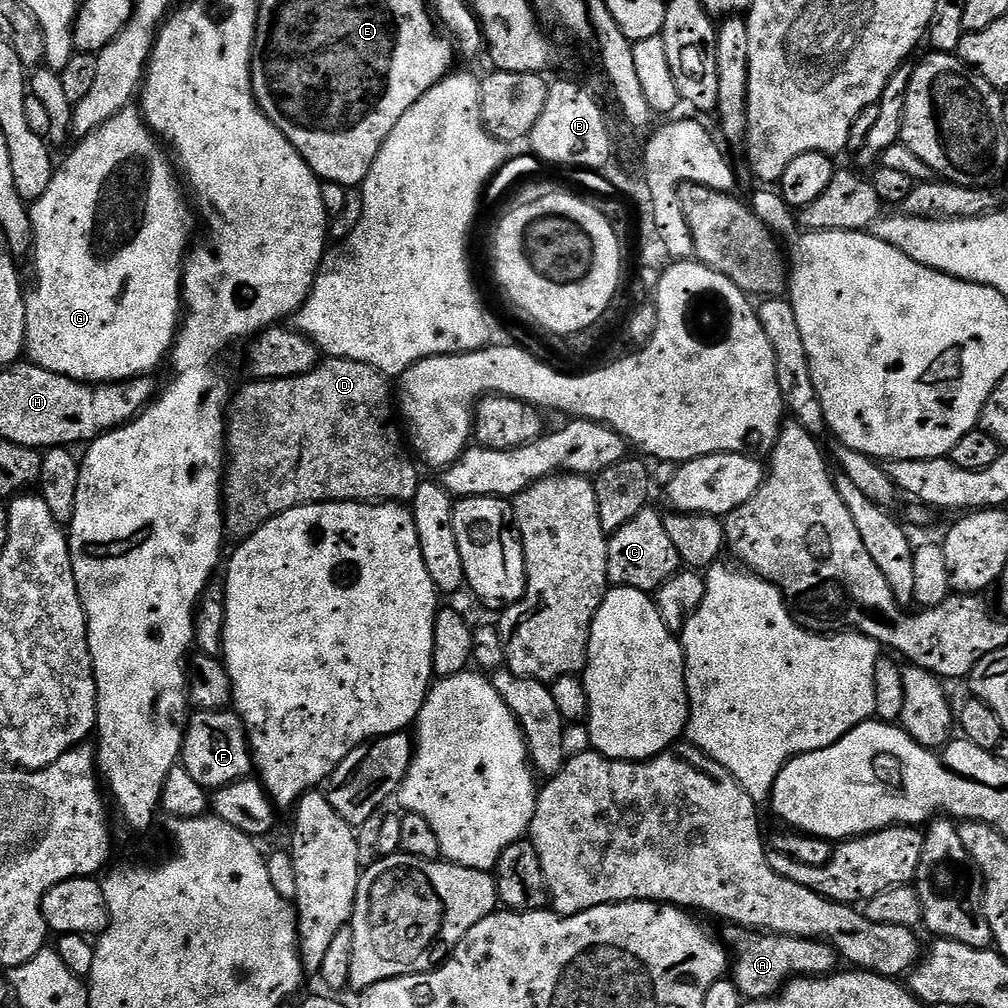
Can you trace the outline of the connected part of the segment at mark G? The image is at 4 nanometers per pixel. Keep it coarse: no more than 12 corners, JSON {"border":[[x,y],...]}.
{"border":[[124,108],[34,201],[31,363],[171,353],[193,209]]}

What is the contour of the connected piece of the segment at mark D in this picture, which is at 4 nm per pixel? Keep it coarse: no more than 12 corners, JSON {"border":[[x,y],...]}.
{"border":[[325,359],[230,401],[224,531],[411,502],[389,377]]}

